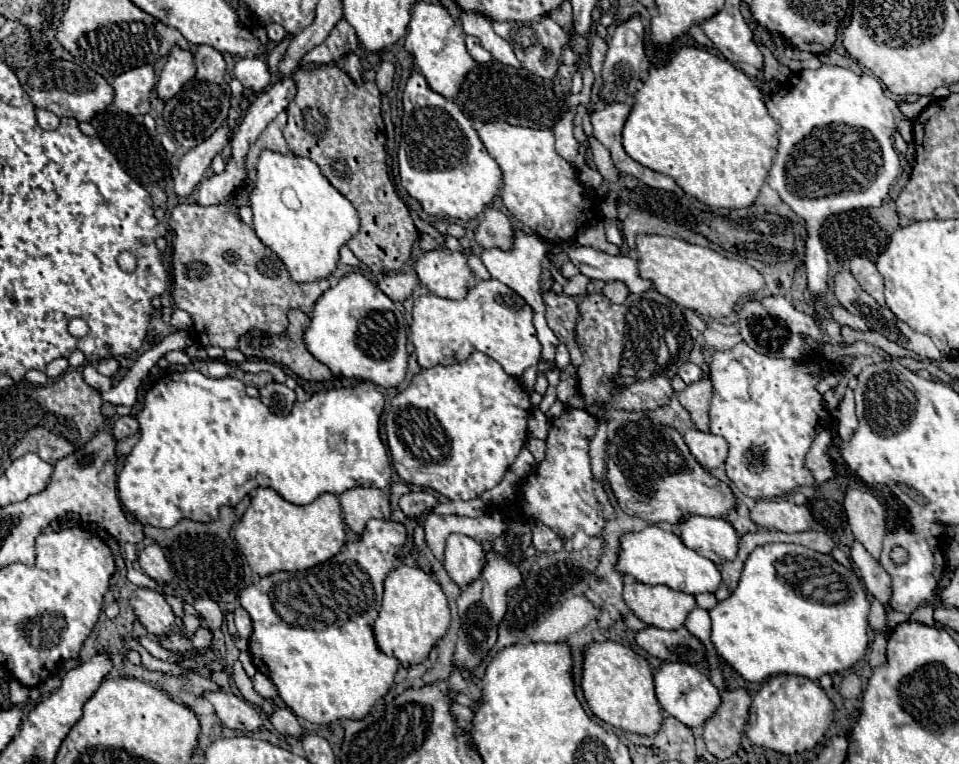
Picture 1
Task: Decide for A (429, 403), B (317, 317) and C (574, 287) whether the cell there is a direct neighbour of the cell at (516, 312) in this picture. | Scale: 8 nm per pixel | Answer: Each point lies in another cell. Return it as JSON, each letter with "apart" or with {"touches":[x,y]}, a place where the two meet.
{"A":{"touches":[469,355]},"B":{"touches":[407,336]},"C":"apart"}

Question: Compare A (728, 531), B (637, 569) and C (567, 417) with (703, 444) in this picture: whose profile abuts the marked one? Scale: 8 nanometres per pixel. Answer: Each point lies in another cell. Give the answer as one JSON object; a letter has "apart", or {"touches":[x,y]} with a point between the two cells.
{"A":"apart","B":"apart","C":"apart"}

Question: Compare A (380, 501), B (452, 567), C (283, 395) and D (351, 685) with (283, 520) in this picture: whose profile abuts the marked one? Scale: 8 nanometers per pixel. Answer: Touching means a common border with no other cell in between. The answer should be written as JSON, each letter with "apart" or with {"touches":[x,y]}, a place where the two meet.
{"A":{"touches":[341,513]},"B":"apart","C":"apart","D":{"touches":[306,568]}}

